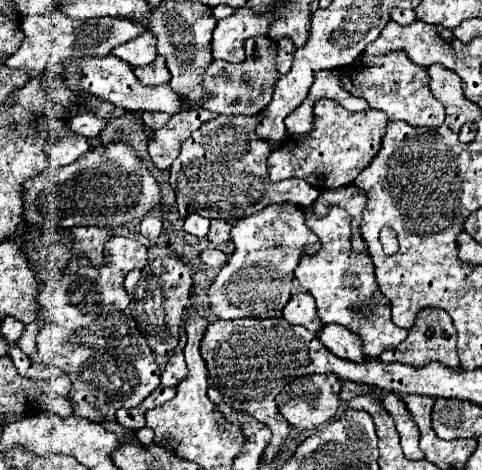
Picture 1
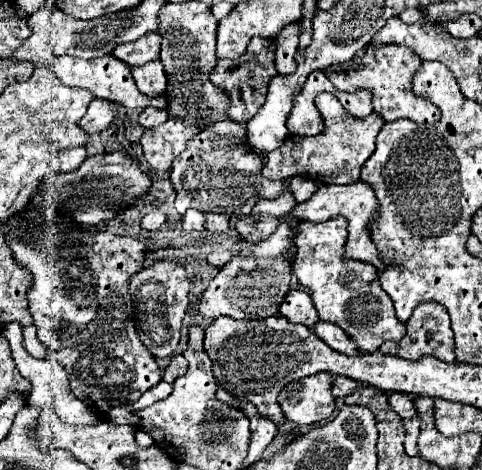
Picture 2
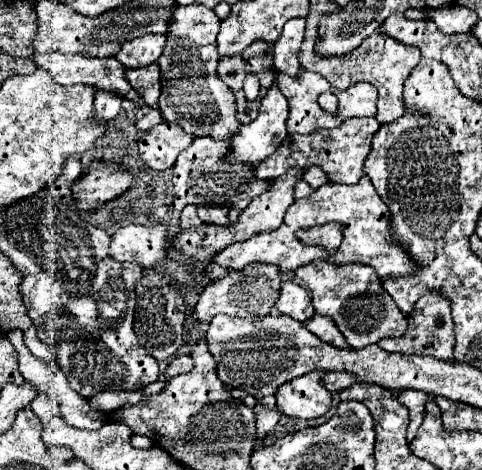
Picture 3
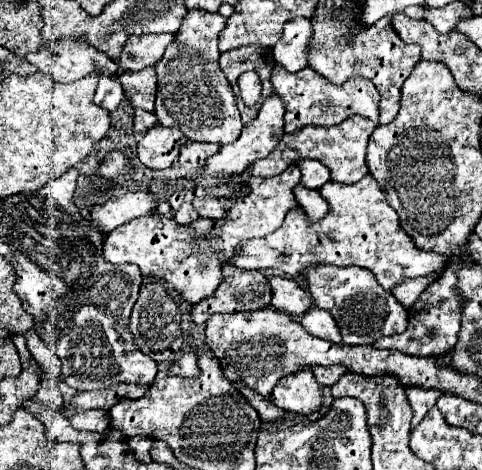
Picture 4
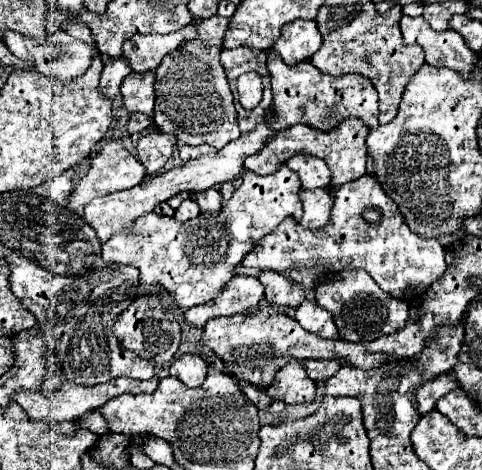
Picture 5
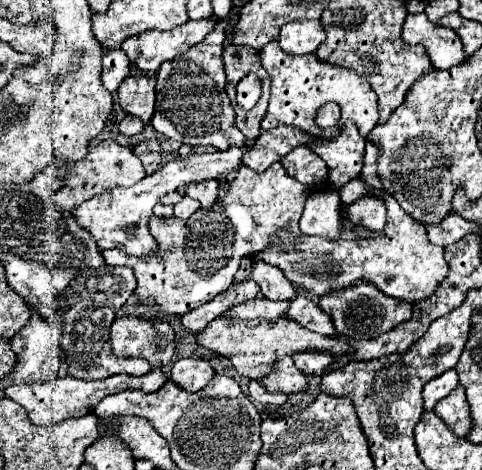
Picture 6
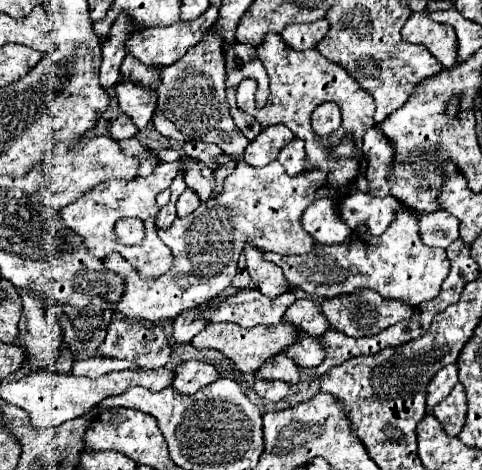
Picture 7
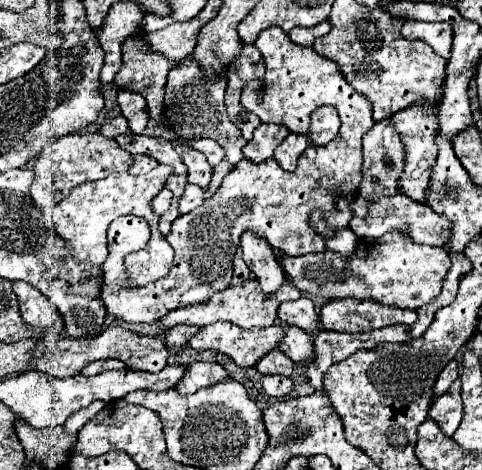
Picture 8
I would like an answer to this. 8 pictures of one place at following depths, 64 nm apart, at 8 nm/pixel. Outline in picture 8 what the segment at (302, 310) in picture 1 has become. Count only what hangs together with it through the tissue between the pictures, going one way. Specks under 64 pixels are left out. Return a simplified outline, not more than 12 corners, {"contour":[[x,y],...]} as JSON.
{"contour":[[244,232],[244,262],[264,294],[276,292],[284,270],[270,244]]}

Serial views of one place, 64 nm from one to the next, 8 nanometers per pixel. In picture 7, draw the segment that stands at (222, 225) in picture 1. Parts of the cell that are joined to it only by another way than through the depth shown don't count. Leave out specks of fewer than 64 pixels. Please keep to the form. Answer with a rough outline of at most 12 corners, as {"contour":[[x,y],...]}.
{"contour":[[206,164],[186,168],[186,186],[200,202],[210,200],[216,182]]}

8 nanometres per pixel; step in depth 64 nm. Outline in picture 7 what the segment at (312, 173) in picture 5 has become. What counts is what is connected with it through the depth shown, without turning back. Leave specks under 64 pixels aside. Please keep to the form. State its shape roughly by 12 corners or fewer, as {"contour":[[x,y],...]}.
{"contour":[[292,140],[278,154],[290,176],[310,170],[304,140]]}

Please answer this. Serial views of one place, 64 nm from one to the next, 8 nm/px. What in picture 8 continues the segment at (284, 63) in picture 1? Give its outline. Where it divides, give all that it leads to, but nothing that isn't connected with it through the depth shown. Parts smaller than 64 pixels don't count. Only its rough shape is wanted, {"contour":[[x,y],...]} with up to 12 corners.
{"contour":[[330,22],[292,28],[288,38],[298,46],[312,46],[330,32]]}

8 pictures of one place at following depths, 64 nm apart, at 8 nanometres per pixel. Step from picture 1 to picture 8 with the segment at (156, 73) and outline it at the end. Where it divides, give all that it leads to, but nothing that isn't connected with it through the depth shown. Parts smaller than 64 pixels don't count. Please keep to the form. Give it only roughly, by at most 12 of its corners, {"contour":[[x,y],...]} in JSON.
{"contour":[[118,90],[118,104],[132,132],[142,134],[150,118],[144,96]]}

